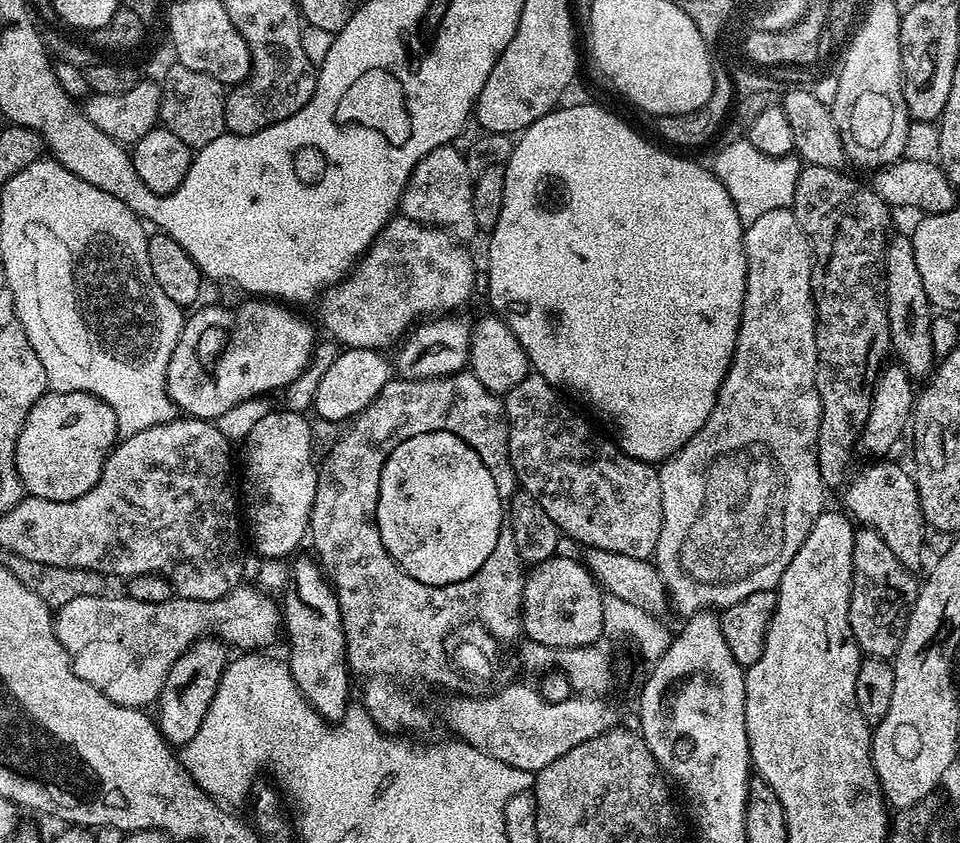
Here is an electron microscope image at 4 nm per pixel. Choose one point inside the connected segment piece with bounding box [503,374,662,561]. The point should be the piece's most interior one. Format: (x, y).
(601, 498)

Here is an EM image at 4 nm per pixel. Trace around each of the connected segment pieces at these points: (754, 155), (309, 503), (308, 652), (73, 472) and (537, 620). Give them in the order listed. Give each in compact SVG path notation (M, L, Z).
M746 138L733 140L723 145L725 148L710 164L718 182L726 186L726 194L730 194L730 202L734 202L734 210L738 210L741 224L753 224L762 214L770 214L770 210L779 208L791 209L794 198L794 186L798 186L798 174L802 164L795 155L771 156L758 150Z
M269 410L266 418L254 422L250 434L242 441L242 447L244 447L242 504L246 509L246 528L247 531L248 528L252 531L251 547L253 544L257 554L264 560L284 560L297 551L295 548L303 540L305 543L306 537L309 535L308 515L312 513L316 493L318 468L314 460L312 464L312 428L308 425L309 417L302 412L281 411Z
M311 555L299 556L291 561L290 587L282 596L282 624L286 629L286 640L288 636L292 643L288 648L286 663L298 690L308 699L309 706L324 720L338 722L350 707L350 669L342 614L336 592L319 563Z
M45 392L42 398L38 398L38 402L34 402L30 414L26 414L26 422L16 443L16 469L25 493L54 502L70 502L74 498L82 498L82 494L86 494L100 481L104 464L117 443L114 410L110 410L106 402L85 392Z
M551 556L548 560L543 560L540 564L533 564L527 569L524 577L524 603L520 606L520 622L522 632L525 637L534 642L542 642L542 646L554 646L555 648L573 648L574 646L586 646L587 644L596 644L603 637L603 606L602 600L605 593L602 591L597 579L592 576L579 559L570 556Z

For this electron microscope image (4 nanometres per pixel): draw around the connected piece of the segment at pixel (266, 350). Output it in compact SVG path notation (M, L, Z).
M244 298L237 308L223 308L220 304L199 308L185 319L168 369L168 396L185 417L219 421L244 400L263 397L268 394L264 392L272 392L275 388L286 389L308 368L318 336L296 313L299 311L267 298Z

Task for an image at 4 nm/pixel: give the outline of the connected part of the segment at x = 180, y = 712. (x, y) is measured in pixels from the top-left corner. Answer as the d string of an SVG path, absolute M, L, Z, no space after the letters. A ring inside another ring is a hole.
M219 638L193 640L178 662L170 666L170 674L166 674L164 689L158 701L160 732L169 744L186 745L190 738L194 738L194 734L198 734L198 726L202 726L202 718L206 718L206 710L210 710L210 702L214 702L218 682L230 663L228 651L229 645Z

